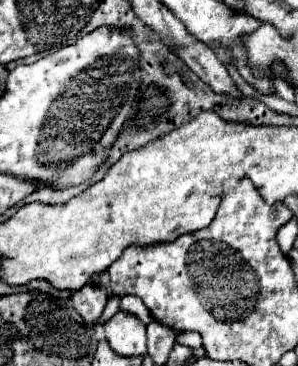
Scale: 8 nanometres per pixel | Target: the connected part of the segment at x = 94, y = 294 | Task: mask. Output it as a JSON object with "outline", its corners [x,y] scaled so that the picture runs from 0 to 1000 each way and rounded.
{"outline":[[[299,773],[245,795],[245,839],[292,883],[326,883],[326,872],[352,844],[352,828],[359,828],[359,795],[339,779]]]}

